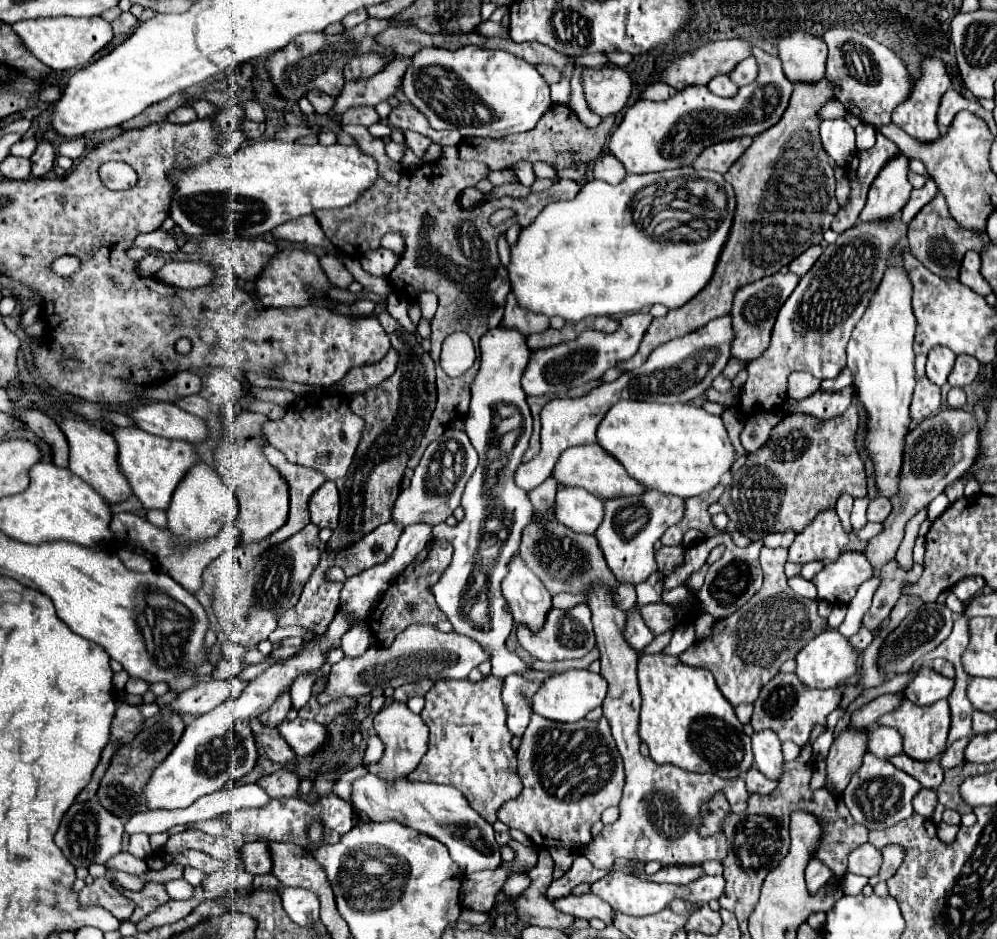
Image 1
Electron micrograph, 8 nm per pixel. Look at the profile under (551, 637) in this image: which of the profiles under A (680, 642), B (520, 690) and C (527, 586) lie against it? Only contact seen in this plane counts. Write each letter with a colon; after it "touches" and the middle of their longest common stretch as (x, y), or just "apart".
A: apart
B: apart
C: touches (540, 628)

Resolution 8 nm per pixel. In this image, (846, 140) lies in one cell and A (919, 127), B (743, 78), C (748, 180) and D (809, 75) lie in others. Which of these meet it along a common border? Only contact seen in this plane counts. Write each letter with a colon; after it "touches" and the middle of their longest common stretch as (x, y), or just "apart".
A: apart
B: apart
C: touches (821, 141)
D: apart

